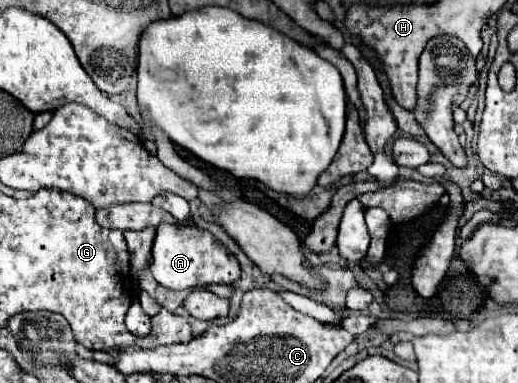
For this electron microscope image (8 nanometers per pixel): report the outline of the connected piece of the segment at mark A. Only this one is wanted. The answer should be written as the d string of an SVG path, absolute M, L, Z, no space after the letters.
M160 225L152 245L150 273L166 289L194 289L210 283L234 283L240 277L236 257L218 243L212 233L190 225Z

